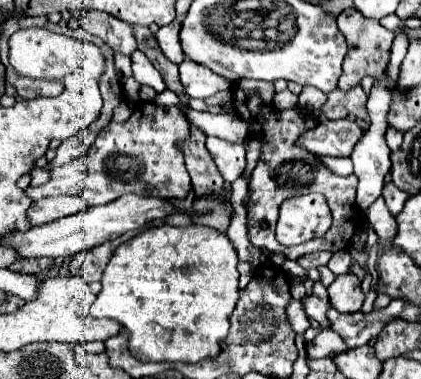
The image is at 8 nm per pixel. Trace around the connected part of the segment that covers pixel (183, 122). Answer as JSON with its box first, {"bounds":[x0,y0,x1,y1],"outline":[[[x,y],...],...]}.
{"bounds":[26,103,192,205],"outline":[[[138,103],[126,123],[110,123],[96,137],[92,147],[68,165],[50,171],[52,179],[40,187],[28,187],[26,195],[34,201],[58,195],[82,197],[86,205],[106,205],[122,195],[136,193],[160,199],[186,199],[192,183],[184,165],[184,153],[176,149],[176,141],[188,137],[190,121],[180,107],[164,107],[154,103]]]}

